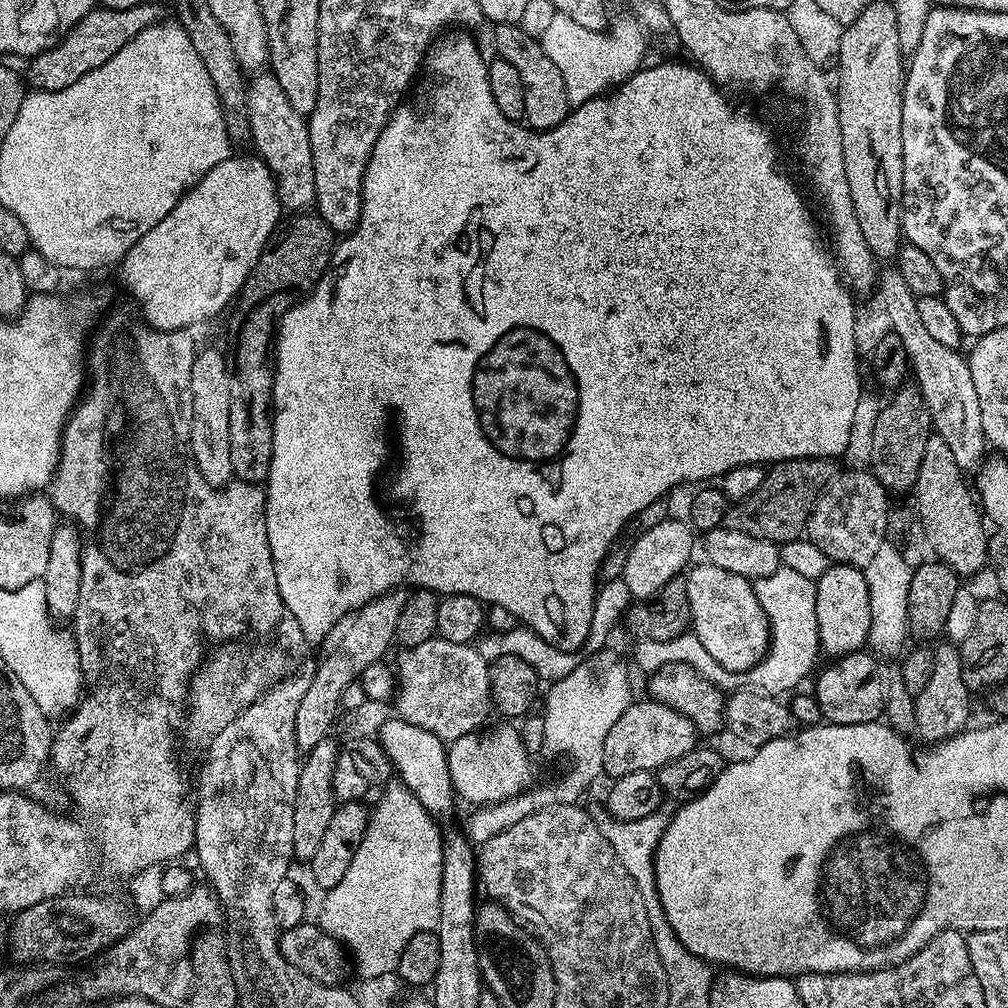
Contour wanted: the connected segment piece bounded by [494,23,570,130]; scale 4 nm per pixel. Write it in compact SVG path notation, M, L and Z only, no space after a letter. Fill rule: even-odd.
M497 24L496 52L501 60L510 62L514 70L522 77L522 90L526 90L526 110L524 120L527 127L537 130L553 128L564 121L570 111L568 95L566 94L566 82L562 82L562 73L558 66L554 66L550 54L546 54L543 43L539 39L526 34L526 30L517 24Z

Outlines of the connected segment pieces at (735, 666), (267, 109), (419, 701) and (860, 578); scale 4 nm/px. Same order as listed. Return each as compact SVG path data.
M693 563L687 569L684 581L692 615L691 635L702 642L706 654L710 654L717 669L725 668L737 674L749 672L766 655L772 638L768 615L758 602L753 581L738 574L730 574L730 570L722 570L722 566L699 563Z
M260 70L247 81L248 90L248 130L251 143L256 143L255 151L261 160L272 169L276 177L276 187L280 193L280 207L289 213L300 214L311 209L316 203L314 186L314 166L310 150L308 122L290 106L286 90L282 90L278 78L271 71Z
M433 638L422 646L397 653L394 705L399 719L422 726L422 730L430 730L430 734L445 742L479 732L489 723L488 715L494 712L489 663L476 646Z
M829 563L826 574L814 582L814 627L819 647L828 658L861 651L870 634L870 594L861 569L853 564Z

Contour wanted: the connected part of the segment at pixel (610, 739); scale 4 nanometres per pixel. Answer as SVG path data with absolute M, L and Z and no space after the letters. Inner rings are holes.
M643 699L629 704L622 718L614 722L610 734L606 734L606 744L602 746L605 777L615 778L635 772L655 773L662 766L674 762L674 758L682 758L682 754L697 747L698 733L685 716L656 700Z

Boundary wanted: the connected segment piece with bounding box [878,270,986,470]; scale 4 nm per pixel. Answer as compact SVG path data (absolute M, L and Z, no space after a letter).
M898 270L891 271L881 271L878 276L878 292L880 288L884 316L888 319L887 327L896 332L898 338L902 338L902 346L906 346L910 372L915 387L919 388L928 407L935 435L940 436L946 446L950 446L954 462L958 462L960 468L975 469L985 459L986 441L982 430L982 406L978 402L978 390L974 390L974 374L970 374L963 351L942 346L942 342L937 342L927 332L926 325L918 315L917 296L910 286L906 286L906 278L902 278Z

